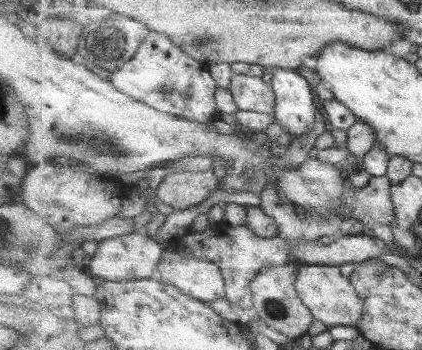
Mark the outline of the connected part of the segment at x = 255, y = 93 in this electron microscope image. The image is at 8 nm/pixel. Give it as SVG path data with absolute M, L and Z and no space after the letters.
M235 74L229 87L239 109L249 112L277 113L277 93L262 77Z

